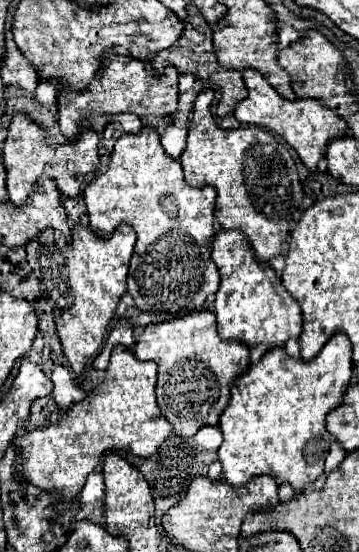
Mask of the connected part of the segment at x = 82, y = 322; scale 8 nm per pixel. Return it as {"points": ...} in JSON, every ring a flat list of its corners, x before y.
{"points":[[123,223,109,239,99,239,89,227,81,225,75,225,71,233,73,241,67,245,59,231,43,231,43,235,33,239,25,251,27,261,41,283,41,293,53,309,63,355,67,357,73,373,83,379,87,361,99,353,107,325,115,315,121,295,127,291,125,277,133,255,135,231]]}

